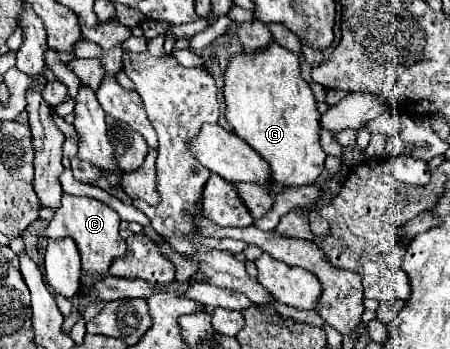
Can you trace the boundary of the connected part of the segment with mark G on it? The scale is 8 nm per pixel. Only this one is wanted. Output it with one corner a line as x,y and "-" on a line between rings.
271,45
259,53
235,55
225,71
227,121
271,167
275,189
315,183
325,171
325,151
319,145
317,101
299,73
299,55

